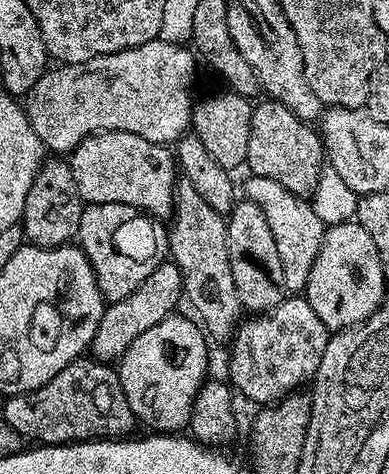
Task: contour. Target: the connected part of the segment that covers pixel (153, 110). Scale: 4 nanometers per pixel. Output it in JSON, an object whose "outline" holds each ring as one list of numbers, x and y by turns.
{"outline":[[153,40,85,63,60,64,55,67,57,70,45,70,26,95,24,114,45,151,60,156,67,155,82,139,103,130,134,132,142,140,175,144,192,121,195,61,187,45]]}

